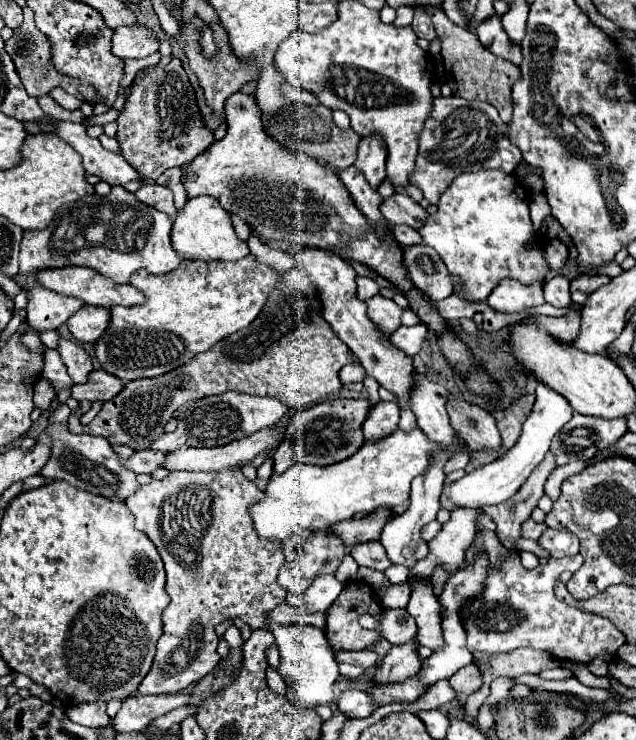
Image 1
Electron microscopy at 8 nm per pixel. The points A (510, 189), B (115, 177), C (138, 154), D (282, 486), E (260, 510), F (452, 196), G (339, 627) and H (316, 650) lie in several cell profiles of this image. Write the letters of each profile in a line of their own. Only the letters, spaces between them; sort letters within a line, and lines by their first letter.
A F
B
C
D E
G
H

